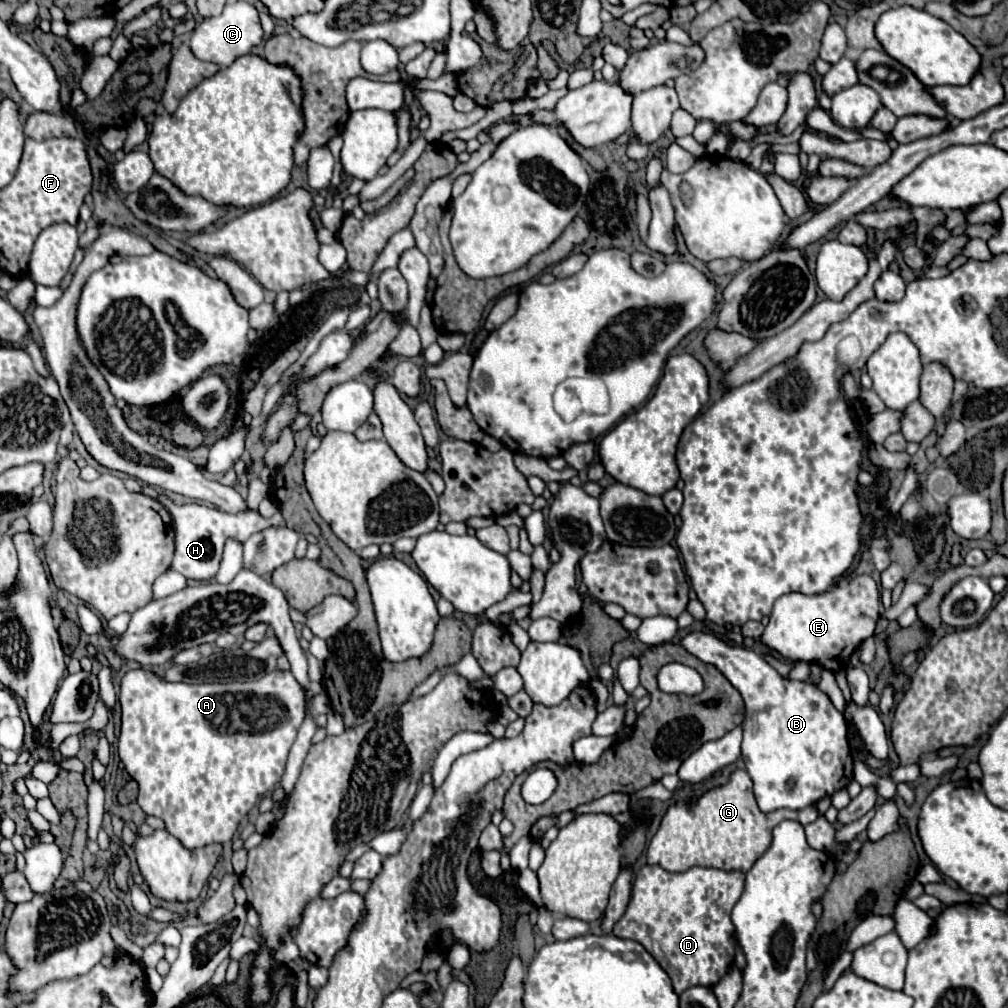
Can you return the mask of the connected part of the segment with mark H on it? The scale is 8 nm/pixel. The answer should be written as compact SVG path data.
M165 499L163 505L171 513L173 525L175 525L175 557L173 557L171 569L175 569L175 571L183 573L187 579L195 579L195 581L209 581L215 577L219 563L221 563L225 539L229 535L239 539L239 541L245 541L245 539L249 539L249 535L269 527L269 523L285 525L281 515L275 513L271 519L263 519L253 509L245 509L239 513L227 513L227 511L217 509L217 507L205 507L199 503L175 505L171 499Z

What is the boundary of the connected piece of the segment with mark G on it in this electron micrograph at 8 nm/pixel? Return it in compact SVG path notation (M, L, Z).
M735 769L725 785L705 791L697 799L679 801L665 811L657 833L647 845L647 863L659 865L671 873L687 871L693 865L747 873L749 867L753 867L753 863L769 849L773 827L785 819L809 825L817 819L817 809L805 807L805 811L763 813L757 807L753 783L747 771Z

